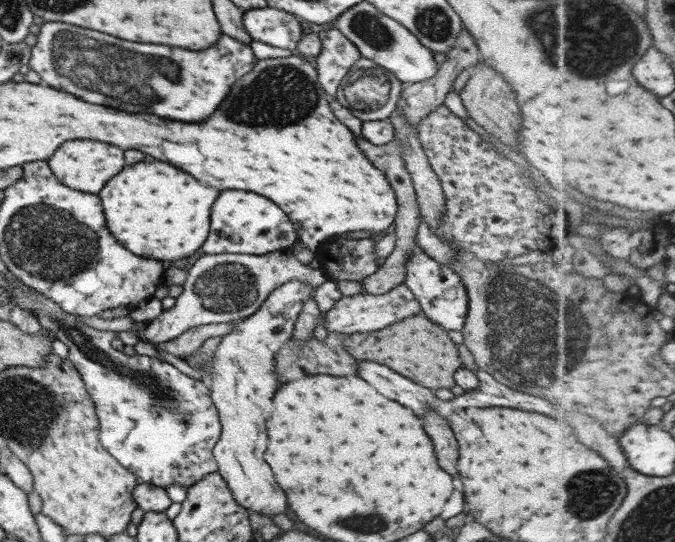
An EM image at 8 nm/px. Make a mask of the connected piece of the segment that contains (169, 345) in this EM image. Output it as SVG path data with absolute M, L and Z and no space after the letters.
M239 322L232 323L220 323L220 324L205 324L201 327L190 329L189 331L183 332L180 336L173 338L165 343L157 343L157 347L160 350L165 350L174 356L185 358L193 352L197 352L203 344L204 340L208 338L214 338L214 336L223 337L228 334Z

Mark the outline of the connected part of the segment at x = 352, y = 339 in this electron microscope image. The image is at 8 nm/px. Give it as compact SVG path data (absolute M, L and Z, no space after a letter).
M424 314L414 315L412 318L406 318L402 322L388 326L384 330L349 334L344 339L343 345L354 358L386 364L386 366L394 368L398 374L402 374L426 388L450 389L455 385L454 373L463 367L458 357L458 338L453 334L448 336L448 332L442 326L426 320L424 316Z

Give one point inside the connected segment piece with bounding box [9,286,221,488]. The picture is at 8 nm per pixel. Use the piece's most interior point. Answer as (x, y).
(161, 425)

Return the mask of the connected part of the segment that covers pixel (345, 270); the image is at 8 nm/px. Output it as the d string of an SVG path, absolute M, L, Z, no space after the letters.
M341 235L328 237L314 250L316 258L320 260L318 268L329 280L360 281L376 272L379 267L376 243L373 239L348 239Z

